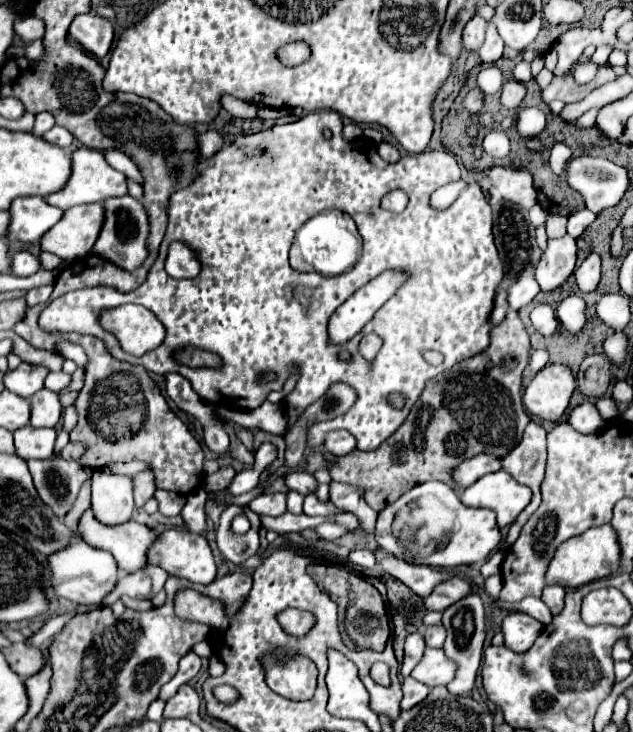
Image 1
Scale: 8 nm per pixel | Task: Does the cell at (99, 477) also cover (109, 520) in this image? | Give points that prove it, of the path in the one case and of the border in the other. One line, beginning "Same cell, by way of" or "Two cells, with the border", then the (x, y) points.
Same cell, by way of (106, 499)

